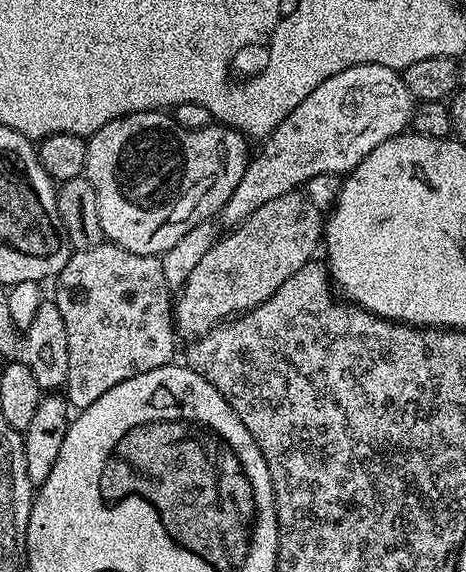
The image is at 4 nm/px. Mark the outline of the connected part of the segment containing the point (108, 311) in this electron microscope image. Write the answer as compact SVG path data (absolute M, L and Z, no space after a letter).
M105 241L85 251L73 250L69 254L66 265L59 273L58 282L60 282L60 288L54 295L54 302L62 313L62 321L66 325L66 341L70 344L70 373L66 373L66 381L62 391L73 408L83 409L94 405L94 401L98 401L98 397L102 397L102 393L114 389L114 385L122 385L122 381L130 381L130 377L138 377L138 373L150 373L150 369L166 367L173 362L172 354L176 351L176 343L178 344L178 336L174 326L174 299L166 285L163 262L157 256L130 253L126 249L122 249L118 243Z

